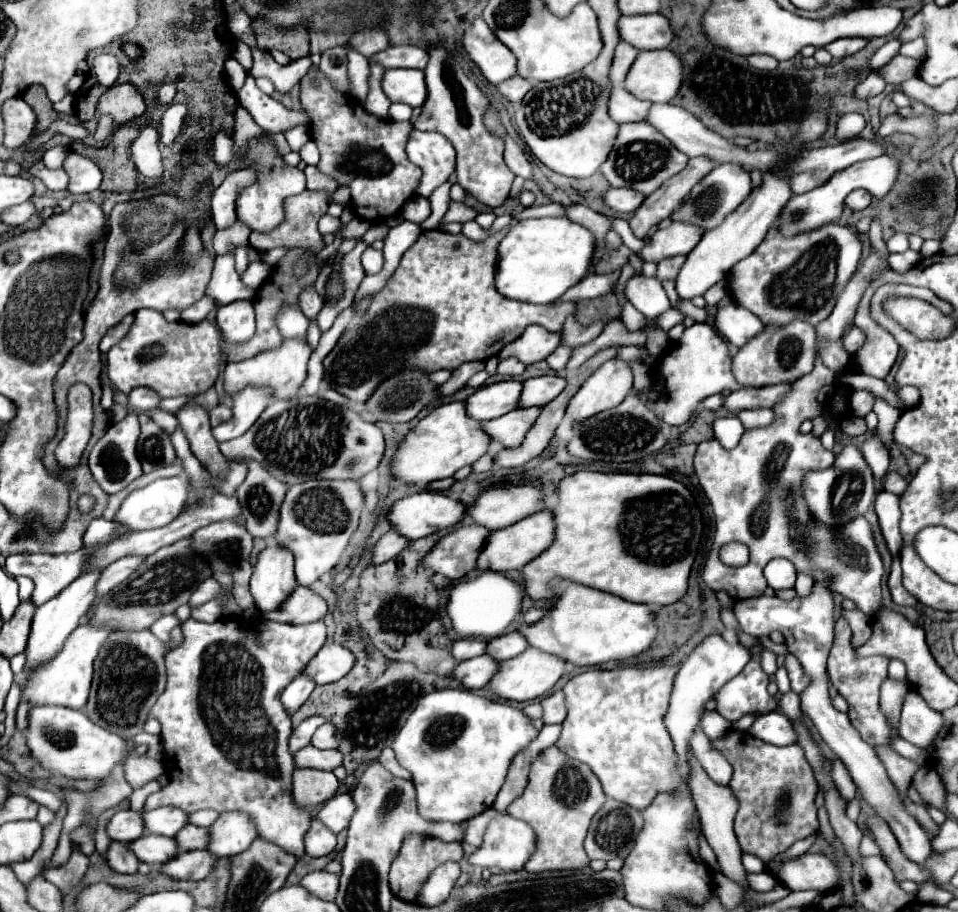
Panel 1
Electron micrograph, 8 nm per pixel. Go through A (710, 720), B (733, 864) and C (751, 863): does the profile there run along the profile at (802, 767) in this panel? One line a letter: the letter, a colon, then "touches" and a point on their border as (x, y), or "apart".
A: touches (722, 735)
B: touches (734, 817)
C: touches (754, 856)

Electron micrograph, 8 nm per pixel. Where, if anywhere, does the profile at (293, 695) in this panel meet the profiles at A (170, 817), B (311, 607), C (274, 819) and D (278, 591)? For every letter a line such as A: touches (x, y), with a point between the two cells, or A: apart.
A: apart
B: apart
C: touches (283, 690)
D: apart

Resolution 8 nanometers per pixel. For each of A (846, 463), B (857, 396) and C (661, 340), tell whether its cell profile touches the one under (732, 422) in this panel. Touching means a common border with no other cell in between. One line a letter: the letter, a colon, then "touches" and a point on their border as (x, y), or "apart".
A: apart
B: apart
C: apart

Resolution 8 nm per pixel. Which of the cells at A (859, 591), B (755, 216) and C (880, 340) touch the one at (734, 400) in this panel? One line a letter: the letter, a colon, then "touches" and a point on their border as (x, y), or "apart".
A: touches (782, 396)
B: apart
C: apart

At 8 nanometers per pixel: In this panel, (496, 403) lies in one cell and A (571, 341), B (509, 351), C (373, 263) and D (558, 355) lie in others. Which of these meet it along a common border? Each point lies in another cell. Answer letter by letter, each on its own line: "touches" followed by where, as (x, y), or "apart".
A: apart
B: apart
C: apart
D: apart

